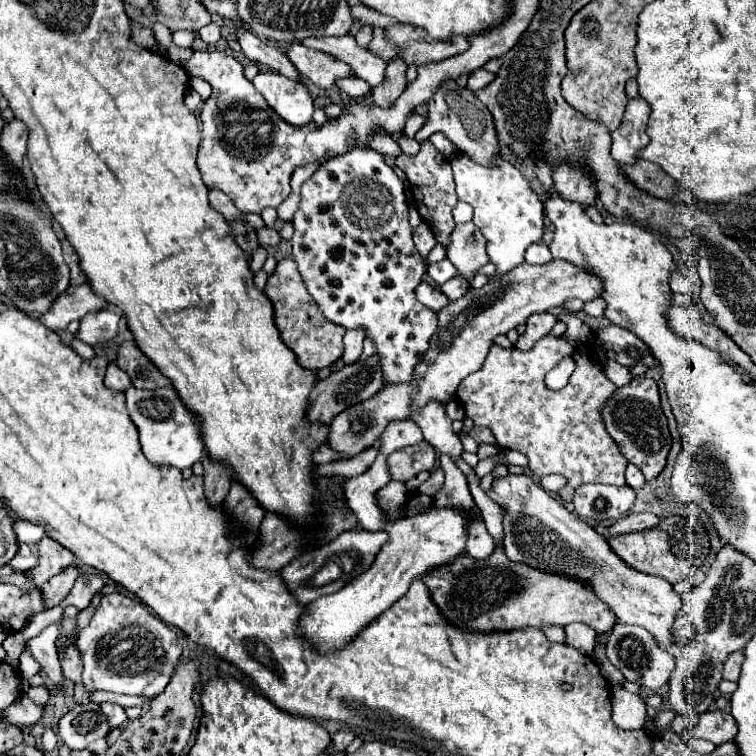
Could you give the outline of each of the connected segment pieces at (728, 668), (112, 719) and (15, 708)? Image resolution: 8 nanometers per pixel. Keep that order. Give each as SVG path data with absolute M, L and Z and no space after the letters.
M733 652L727 662L725 662L725 670L723 670L723 678L737 682L739 680L739 672L741 672L741 664L743 664L743 652Z
M101 702L101 708L107 714L111 728L117 728L117 726L121 726L121 724L127 722L127 714L125 714L123 706L119 706L115 702Z
M19 698L9 708L5 708L1 712L1 718L3 718L5 724L19 726L19 728L29 728L41 718L41 714L43 714L43 708L33 704L29 698Z

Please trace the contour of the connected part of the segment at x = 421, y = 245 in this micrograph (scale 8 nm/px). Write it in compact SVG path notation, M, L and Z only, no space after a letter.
M421 222L413 230L413 242L415 242L415 248L419 250L419 254L423 254L423 260L427 262L427 256L429 256L431 248L435 246L435 236L433 236L431 226L427 226L427 222Z

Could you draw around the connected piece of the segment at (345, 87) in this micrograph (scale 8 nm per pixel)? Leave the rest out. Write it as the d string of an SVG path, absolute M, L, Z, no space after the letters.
M341 78L339 82L337 82L337 86L343 90L343 92L347 92L351 98L363 98L363 96L367 96L369 92L371 92L371 86L367 86L367 82L363 82L361 78Z

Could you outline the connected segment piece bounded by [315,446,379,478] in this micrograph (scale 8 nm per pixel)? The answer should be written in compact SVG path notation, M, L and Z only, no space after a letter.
M369 448L365 452L359 452L355 458L351 460L341 460L341 462L331 462L331 464L321 464L321 466L315 466L315 474L317 476L327 476L327 474L343 474L347 478L353 478L353 476L359 476L363 474L371 462L377 458L379 454L379 448Z

